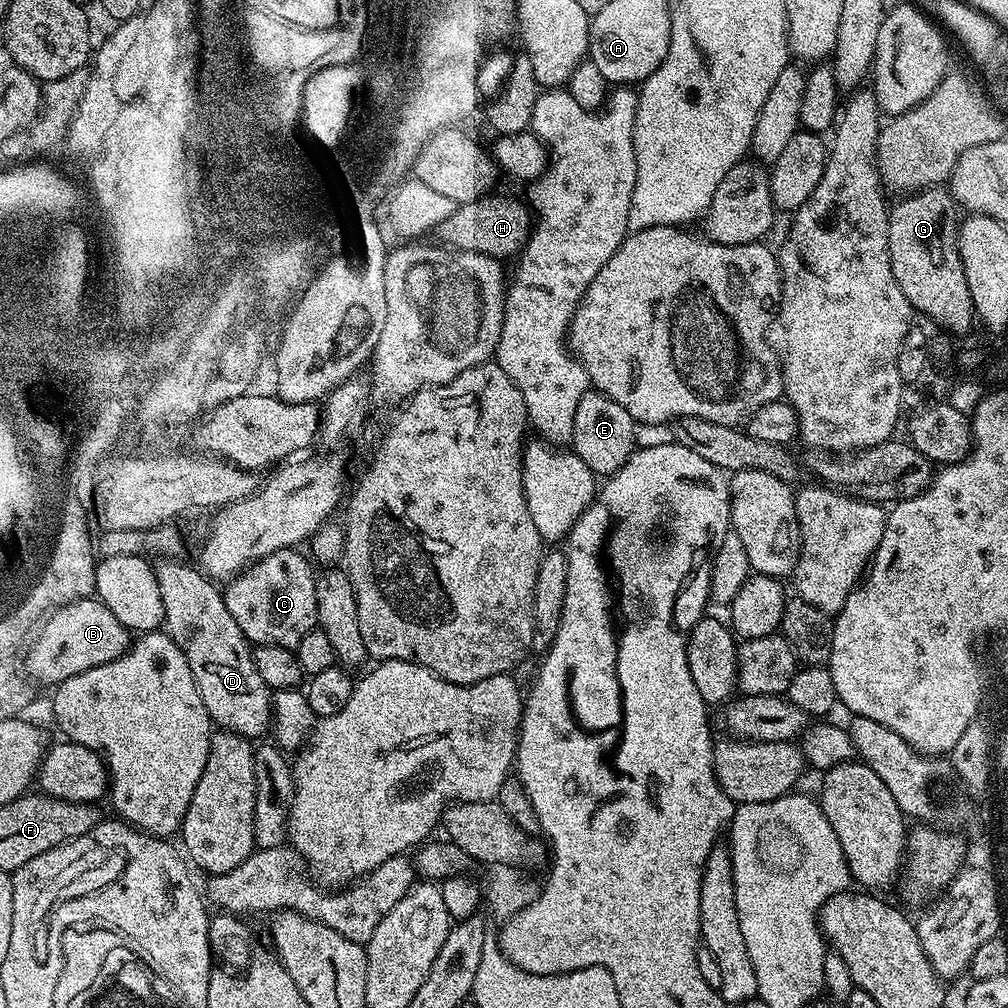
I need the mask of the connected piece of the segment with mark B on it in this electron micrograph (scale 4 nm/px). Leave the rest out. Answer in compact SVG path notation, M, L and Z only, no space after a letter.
M98 598L80 599L60 606L45 619L43 626L27 658L25 655L24 666L37 683L40 681L49 686L60 684L76 674L85 673L94 666L116 661L132 644L129 629L118 622L116 615Z

